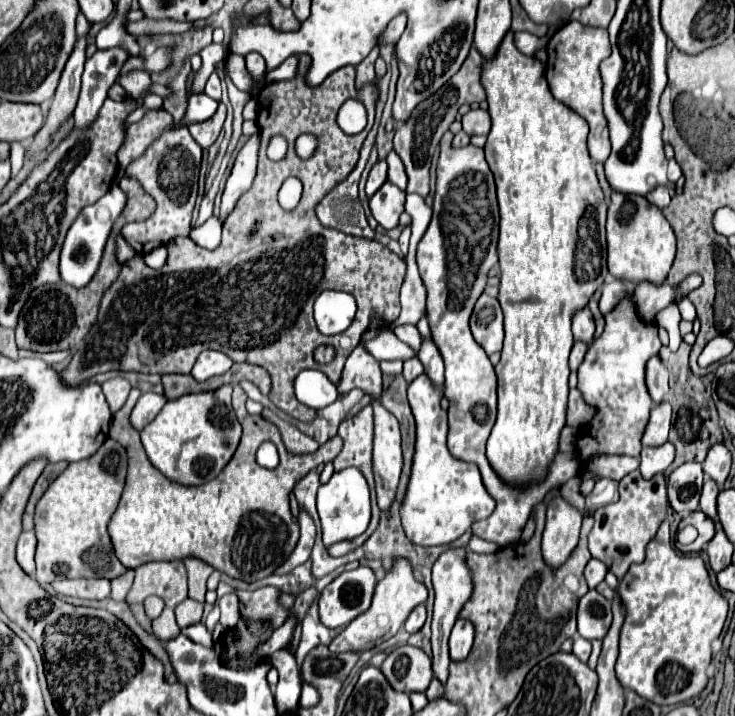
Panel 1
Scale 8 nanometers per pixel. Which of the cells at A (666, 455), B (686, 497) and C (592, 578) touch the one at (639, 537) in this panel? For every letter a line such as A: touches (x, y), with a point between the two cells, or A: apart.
A: touches (650, 477)
B: touches (667, 495)
C: touches (602, 562)

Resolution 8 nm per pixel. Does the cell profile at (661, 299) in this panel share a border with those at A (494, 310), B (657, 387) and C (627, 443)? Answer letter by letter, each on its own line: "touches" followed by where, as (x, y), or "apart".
A: apart
B: apart
C: touches (638, 309)

